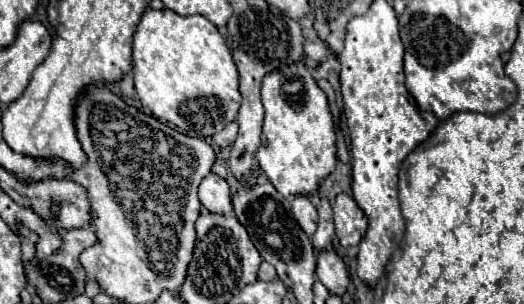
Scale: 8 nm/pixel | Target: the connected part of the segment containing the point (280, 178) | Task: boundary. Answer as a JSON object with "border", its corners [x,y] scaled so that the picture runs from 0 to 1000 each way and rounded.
{"border":[[[563,204],[540,230],[510,243],[498,283],[506,349],[506,408],[490,526],[517,605],[548,645],[590,645],[639,559],[639,428],[624,316],[597,263],[578,204]]]}

